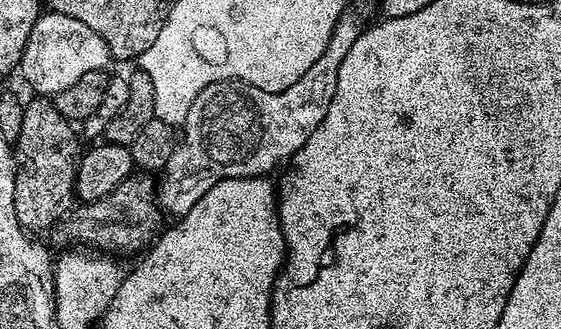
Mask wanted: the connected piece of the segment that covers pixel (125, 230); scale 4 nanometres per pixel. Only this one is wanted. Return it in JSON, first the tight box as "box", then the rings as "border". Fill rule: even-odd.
{"box":[68,176,162,256],"border":[[[133,176],[122,180],[122,184],[118,184],[110,196],[102,196],[102,200],[77,205],[70,214],[72,223],[68,226],[69,236],[77,238],[80,241],[77,243],[93,251],[107,252],[113,256],[132,254],[135,250],[143,251],[151,246],[162,230],[162,211],[157,205],[157,195],[140,186],[138,178]]]}

